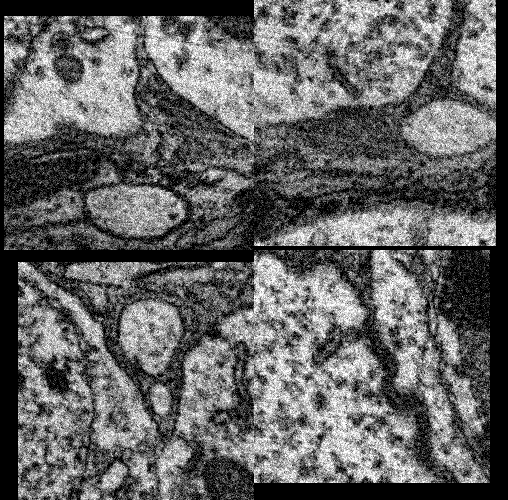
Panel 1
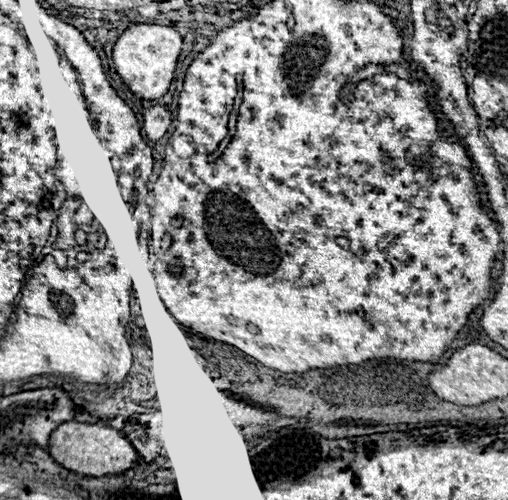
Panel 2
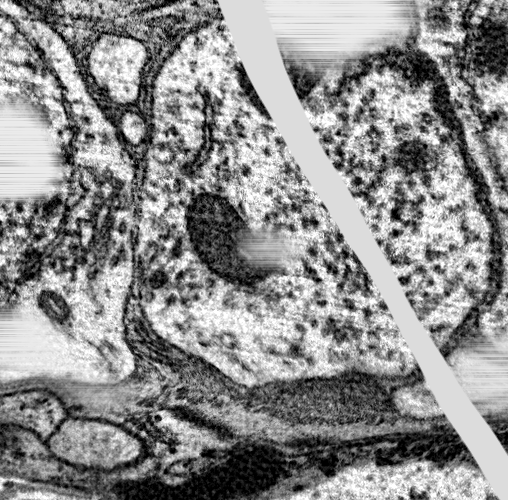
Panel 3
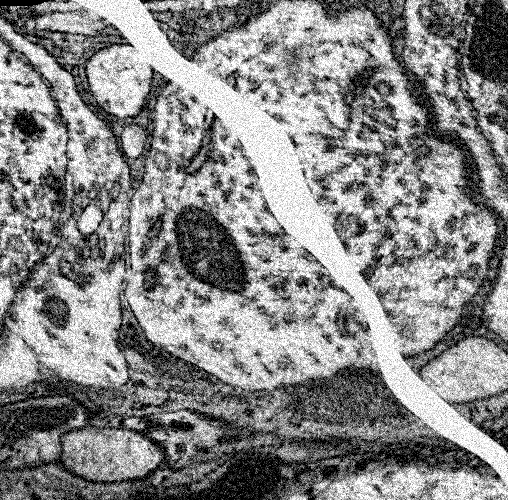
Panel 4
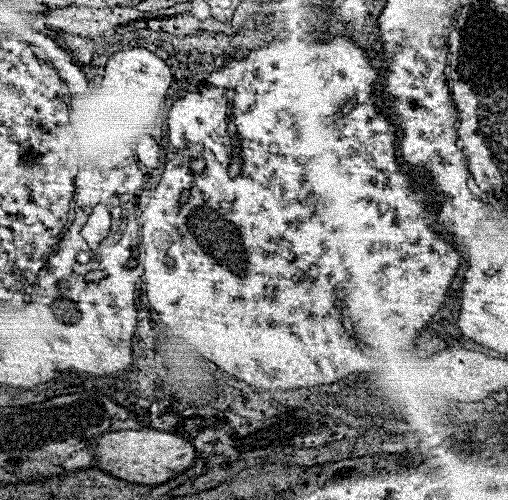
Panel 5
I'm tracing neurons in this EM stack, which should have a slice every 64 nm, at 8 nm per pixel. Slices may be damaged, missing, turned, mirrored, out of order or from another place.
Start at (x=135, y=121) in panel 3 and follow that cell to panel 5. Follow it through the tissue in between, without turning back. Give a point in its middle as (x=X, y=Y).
(x=147, y=151)

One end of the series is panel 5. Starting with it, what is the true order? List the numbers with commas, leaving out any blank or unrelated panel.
5, 1, 4, 2, 3

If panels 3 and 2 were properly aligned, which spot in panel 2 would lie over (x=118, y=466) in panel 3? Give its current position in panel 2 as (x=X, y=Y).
(x=105, y=470)

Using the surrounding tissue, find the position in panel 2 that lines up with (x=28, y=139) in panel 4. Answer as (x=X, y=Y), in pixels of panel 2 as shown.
(x=21, y=137)

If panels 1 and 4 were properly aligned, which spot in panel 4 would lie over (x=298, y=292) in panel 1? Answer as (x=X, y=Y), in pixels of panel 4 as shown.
(x=328, y=48)

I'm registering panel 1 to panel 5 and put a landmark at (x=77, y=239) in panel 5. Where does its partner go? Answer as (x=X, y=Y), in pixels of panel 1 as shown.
(x=93, y=492)

